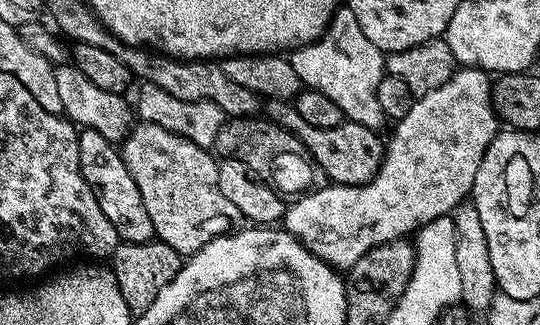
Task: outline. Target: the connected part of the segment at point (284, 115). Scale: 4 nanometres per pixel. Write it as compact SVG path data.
M269 99L266 103L266 115L273 123L279 123L292 134L298 136L302 145L312 157L313 164L329 175L336 185L357 187L369 183L380 171L380 162L384 160L385 140L379 139L377 132L366 125L339 123L334 129L314 129L314 125L306 125L302 117L298 117L295 106L283 99Z

